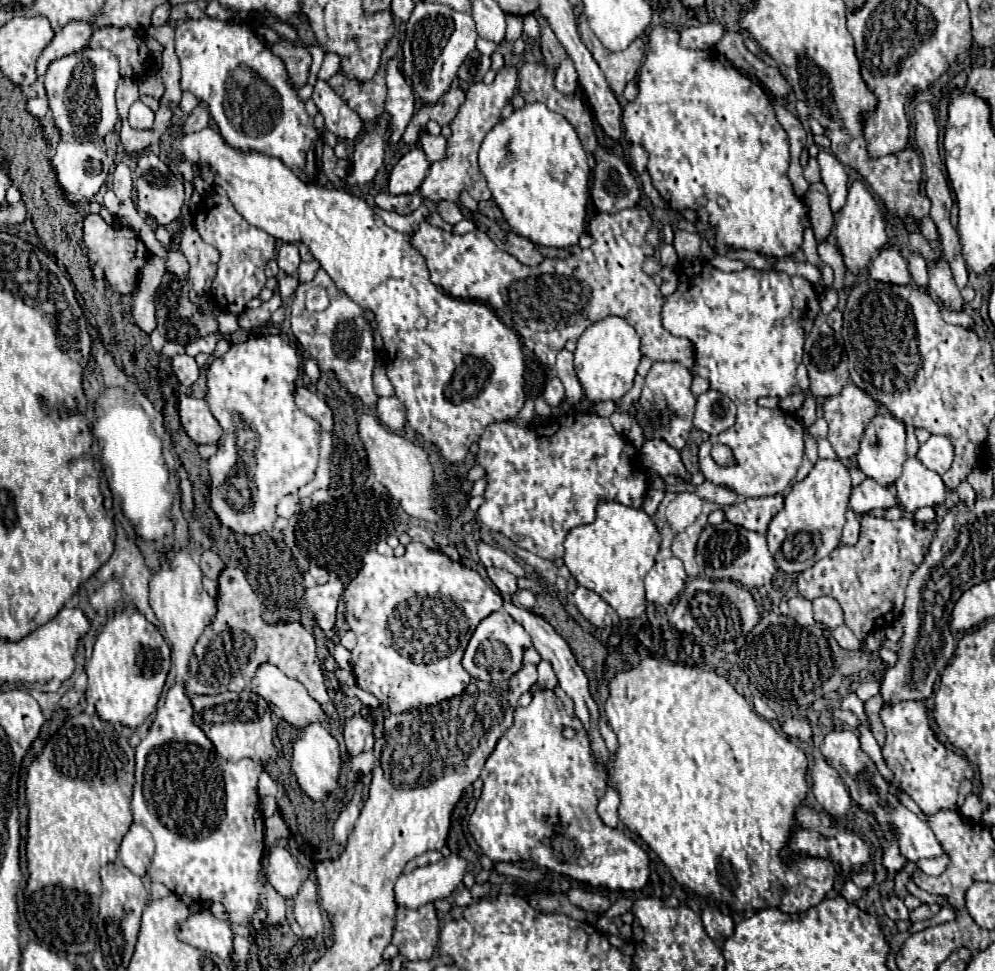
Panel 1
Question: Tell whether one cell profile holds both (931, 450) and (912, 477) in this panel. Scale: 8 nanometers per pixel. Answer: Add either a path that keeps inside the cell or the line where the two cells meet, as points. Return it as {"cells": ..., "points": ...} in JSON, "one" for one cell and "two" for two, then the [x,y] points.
{"cells":"two","points":[[916,457],[923,466],[933,470],[933,472],[937,472],[942,477]]}

